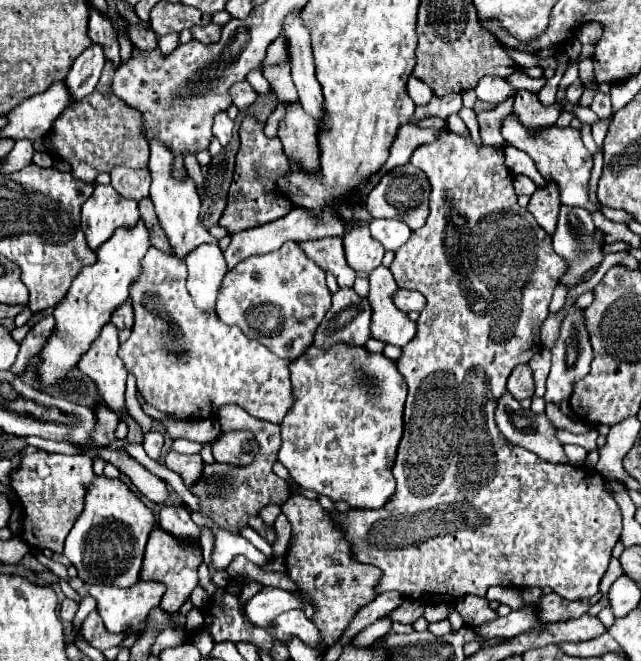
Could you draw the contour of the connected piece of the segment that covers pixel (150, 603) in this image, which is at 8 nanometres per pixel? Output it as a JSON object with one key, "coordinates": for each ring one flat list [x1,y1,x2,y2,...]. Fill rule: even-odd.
{"coordinates":[[139,580,131,588,115,588,95,584,89,594,97,600,97,610,109,632,127,632,141,624,149,610,159,606,165,584,155,580]]}

